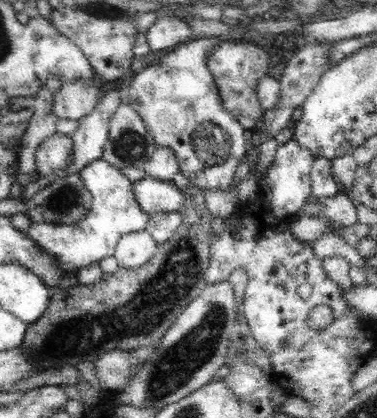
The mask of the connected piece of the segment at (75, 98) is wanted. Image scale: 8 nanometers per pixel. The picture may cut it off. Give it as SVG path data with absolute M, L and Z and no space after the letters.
M80 78L62 83L60 91L53 93L52 113L60 119L78 121L98 104L98 97L101 97L100 88L97 85L89 85Z

